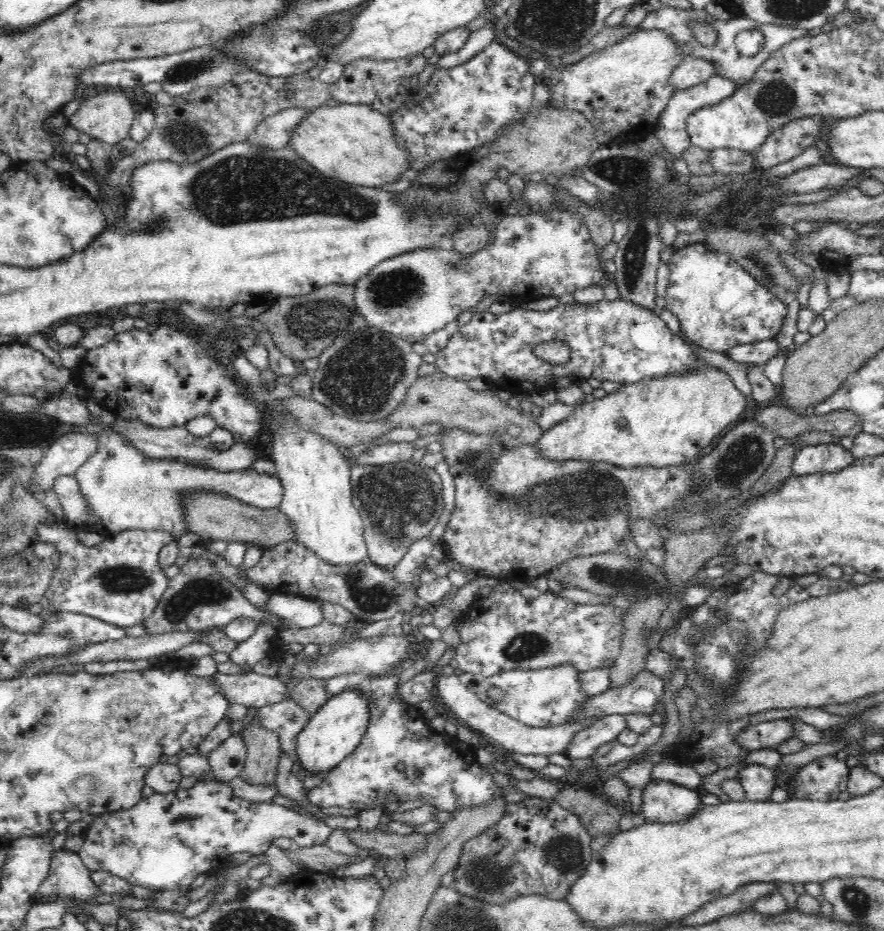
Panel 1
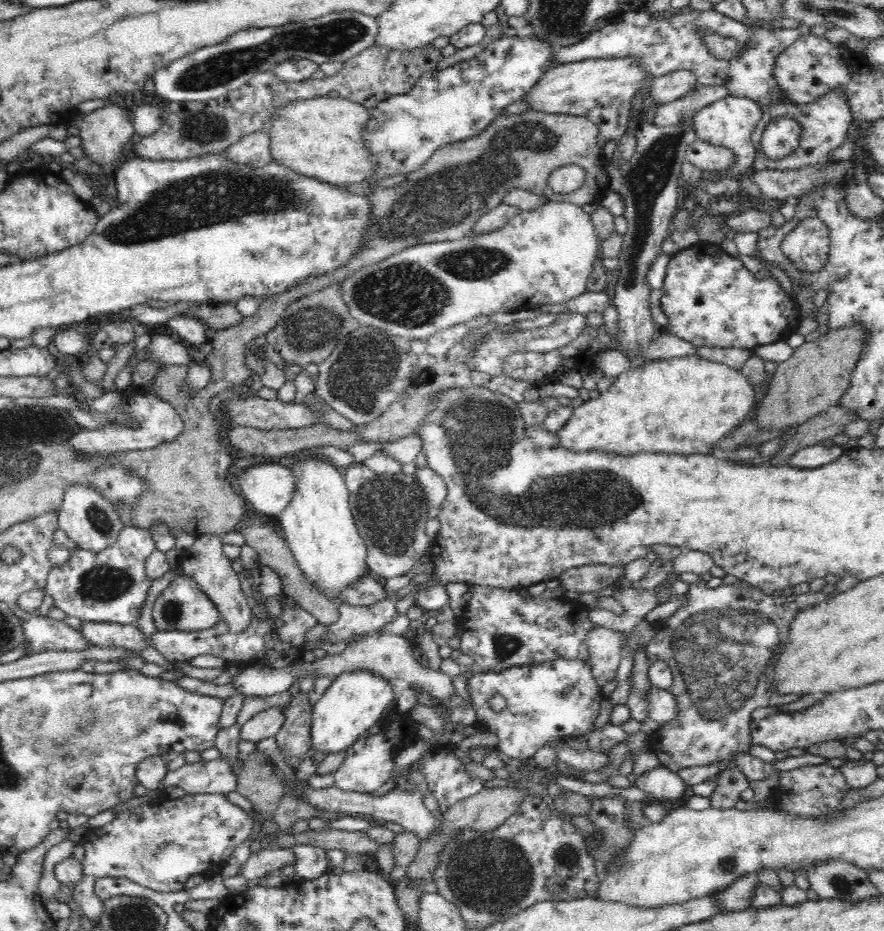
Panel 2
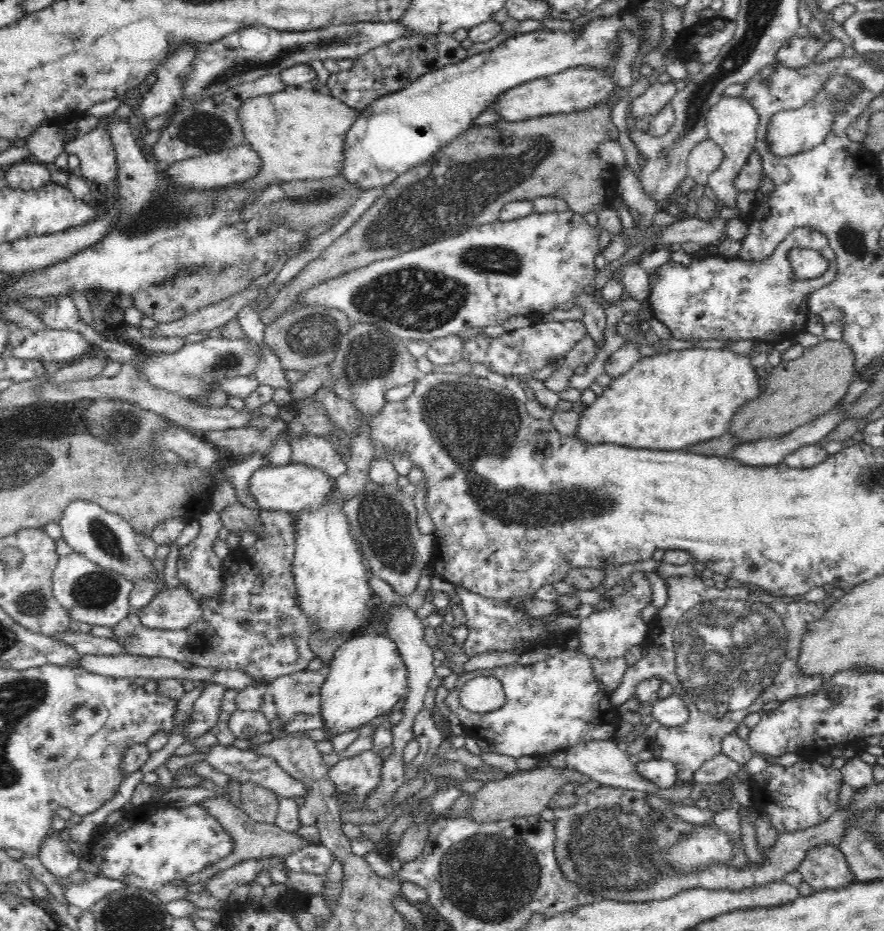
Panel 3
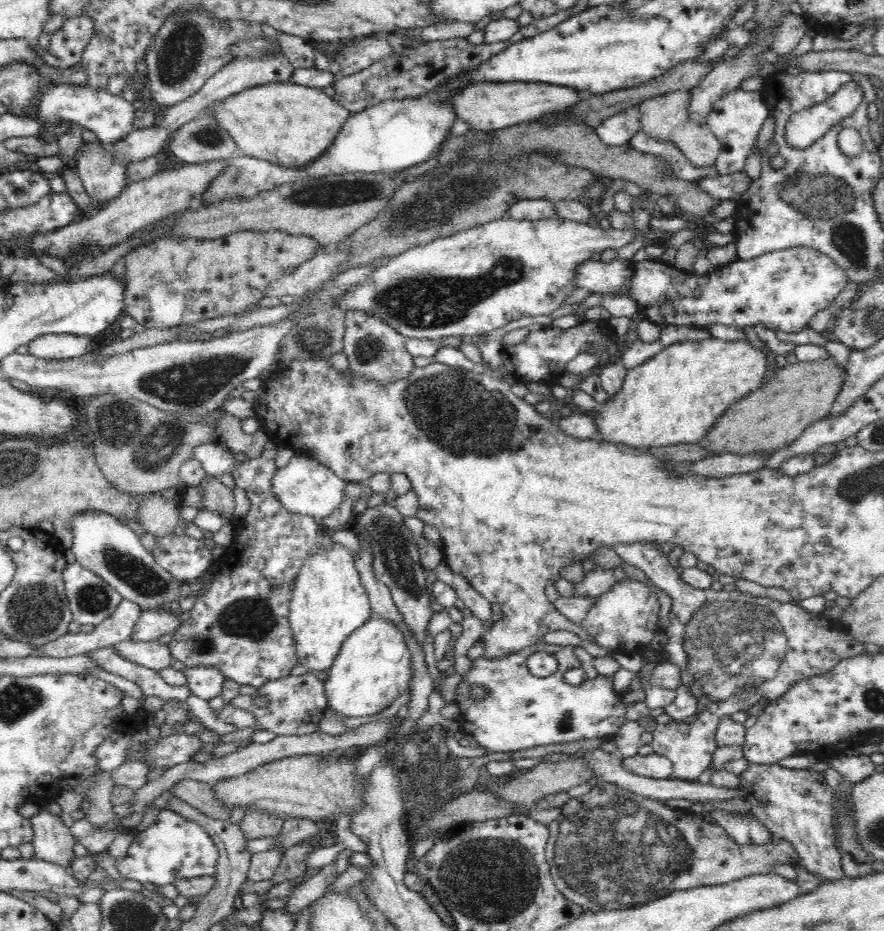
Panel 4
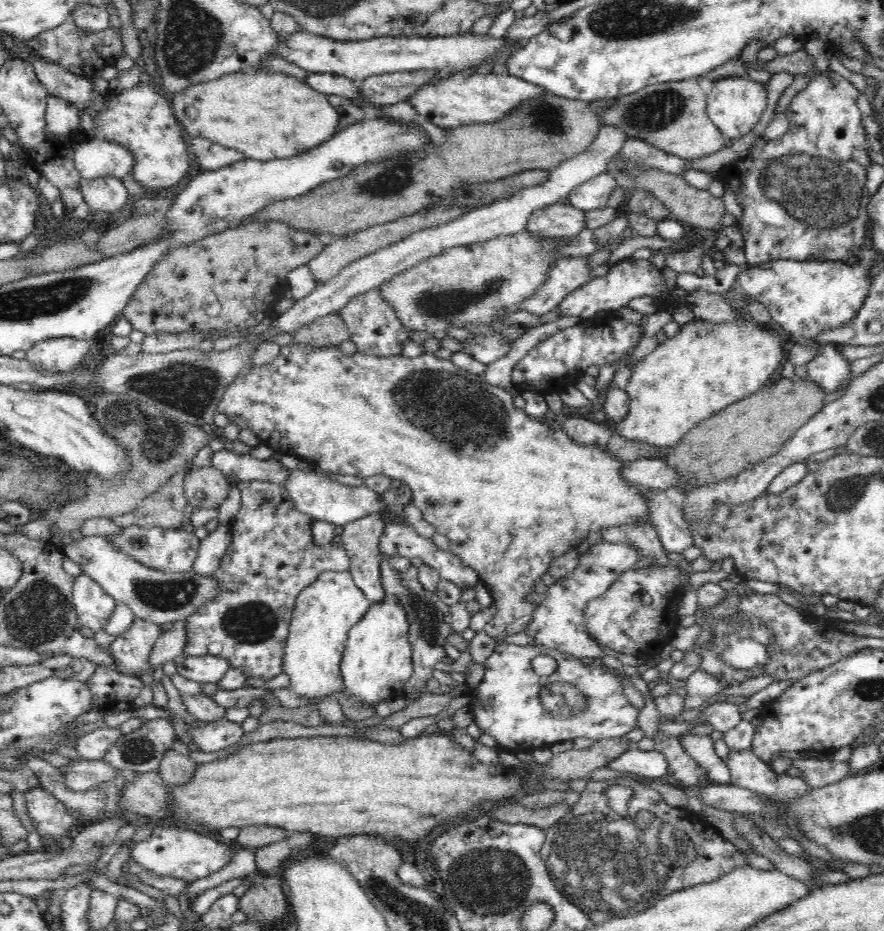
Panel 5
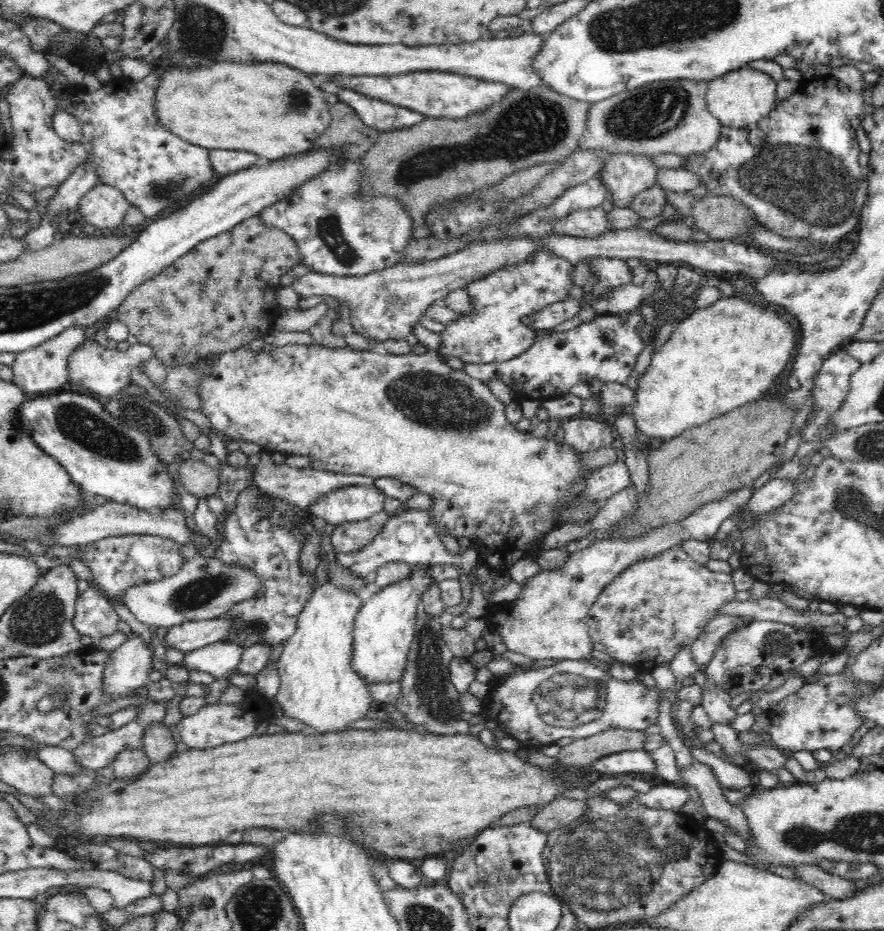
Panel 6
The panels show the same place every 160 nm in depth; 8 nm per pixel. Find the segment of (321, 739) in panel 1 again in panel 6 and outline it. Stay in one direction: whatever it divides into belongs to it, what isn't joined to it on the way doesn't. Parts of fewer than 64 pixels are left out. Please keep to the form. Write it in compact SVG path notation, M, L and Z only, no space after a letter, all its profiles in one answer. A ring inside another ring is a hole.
M418 565L408 578L390 583L363 600L354 623L351 668L361 675L367 685L402 680L414 640L418 602L436 582L426 568L430 565Z

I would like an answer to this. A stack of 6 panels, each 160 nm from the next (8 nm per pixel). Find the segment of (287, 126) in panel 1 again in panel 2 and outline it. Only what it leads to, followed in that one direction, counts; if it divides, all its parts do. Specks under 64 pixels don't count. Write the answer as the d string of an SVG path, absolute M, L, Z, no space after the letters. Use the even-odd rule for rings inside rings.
M268 126L258 132L246 135L225 150L225 156L232 162L245 164L250 168L262 168L272 161Z

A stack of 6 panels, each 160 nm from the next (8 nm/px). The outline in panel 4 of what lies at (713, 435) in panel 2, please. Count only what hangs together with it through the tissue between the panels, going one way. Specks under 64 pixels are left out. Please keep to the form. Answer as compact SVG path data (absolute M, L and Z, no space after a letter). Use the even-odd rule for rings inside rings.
M712 337L673 343L640 366L627 371L622 390L612 394L612 400L607 400L604 407L598 407L599 413L594 420L598 436L606 443L628 445L635 449L696 443L704 438L710 426L729 406L763 385L766 364L768 360L764 349L754 348L748 339L726 341Z

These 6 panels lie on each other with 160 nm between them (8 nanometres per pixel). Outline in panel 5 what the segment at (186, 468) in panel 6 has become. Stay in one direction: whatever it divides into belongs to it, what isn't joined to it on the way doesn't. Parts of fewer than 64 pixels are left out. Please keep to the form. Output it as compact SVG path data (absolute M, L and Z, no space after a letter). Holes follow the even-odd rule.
M210 465L185 473L183 487L189 509L197 507L218 509L220 504L226 500L231 486L224 474ZM198 490L203 492L203 499L200 501L196 499Z

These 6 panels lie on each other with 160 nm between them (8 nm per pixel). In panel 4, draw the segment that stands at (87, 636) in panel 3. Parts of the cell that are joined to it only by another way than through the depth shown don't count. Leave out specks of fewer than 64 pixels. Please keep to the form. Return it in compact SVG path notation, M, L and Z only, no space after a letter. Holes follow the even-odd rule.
M127 639L112 647L118 651L118 655L130 660L130 662L158 672L169 668L173 658L170 655L168 643L160 641L140 640L140 642L134 642Z

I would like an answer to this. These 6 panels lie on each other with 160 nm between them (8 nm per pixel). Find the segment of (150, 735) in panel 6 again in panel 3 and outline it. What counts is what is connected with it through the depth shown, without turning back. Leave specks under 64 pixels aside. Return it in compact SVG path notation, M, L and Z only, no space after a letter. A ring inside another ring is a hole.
M218 796L218 798L206 798L206 800L202 800L201 804L202 807L208 811L208 815L218 820L223 826L223 829L235 840L234 850L226 856L226 858L223 858L212 866L208 866L208 868L202 872L186 876L181 884L183 887L187 888L189 885L198 882L205 882L205 880L208 880L212 875L218 874L218 872L237 865L242 861L270 856L285 858L295 850L309 845L305 838L301 838L301 836L298 836L295 832L286 832L276 824L264 824L252 820L244 811L240 808L236 808L229 799L230 798L223 796Z

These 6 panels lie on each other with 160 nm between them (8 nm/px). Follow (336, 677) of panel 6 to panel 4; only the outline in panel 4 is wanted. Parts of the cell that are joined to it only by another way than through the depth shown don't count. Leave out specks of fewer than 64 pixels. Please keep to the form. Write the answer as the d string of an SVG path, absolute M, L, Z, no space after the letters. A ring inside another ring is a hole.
M336 542L320 546L318 552L308 556L294 580L290 599L288 617L295 640L295 655L298 664L312 674L329 672L348 635L374 615L352 551Z

